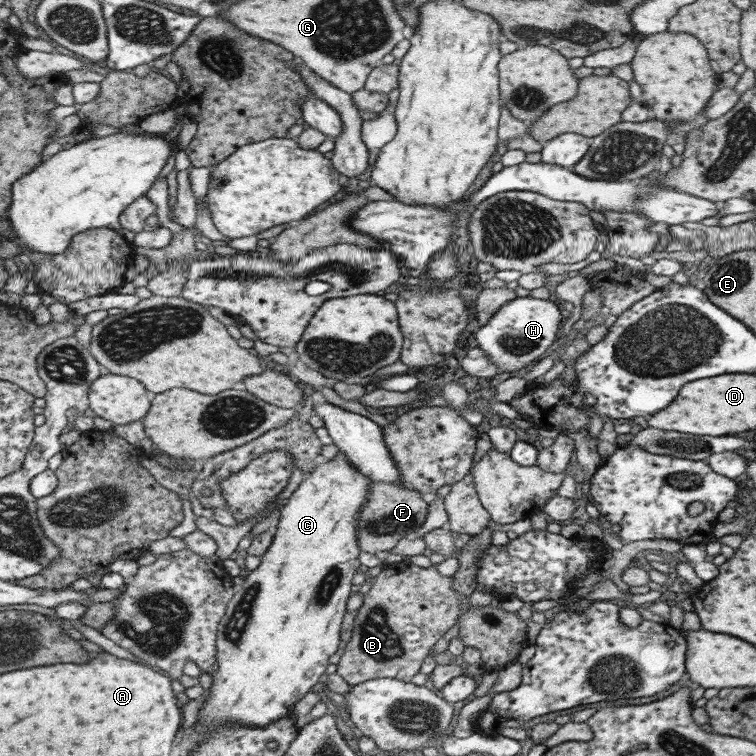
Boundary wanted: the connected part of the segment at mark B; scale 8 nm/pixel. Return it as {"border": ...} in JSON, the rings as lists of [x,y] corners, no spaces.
{"border":[[[409,562],[404,570],[385,566],[357,610],[351,639],[336,661],[337,673],[349,685],[379,678],[410,682],[434,644],[457,624],[462,612],[463,604],[452,590],[452,581],[453,576],[442,576],[434,565],[422,568]]]}

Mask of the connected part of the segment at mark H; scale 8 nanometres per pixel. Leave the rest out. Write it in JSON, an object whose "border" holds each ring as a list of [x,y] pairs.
{"border":[[[516,297],[503,304],[475,334],[477,347],[497,366],[498,372],[514,376],[526,366],[542,360],[556,340],[556,332],[564,323],[558,304],[548,299]]]}

